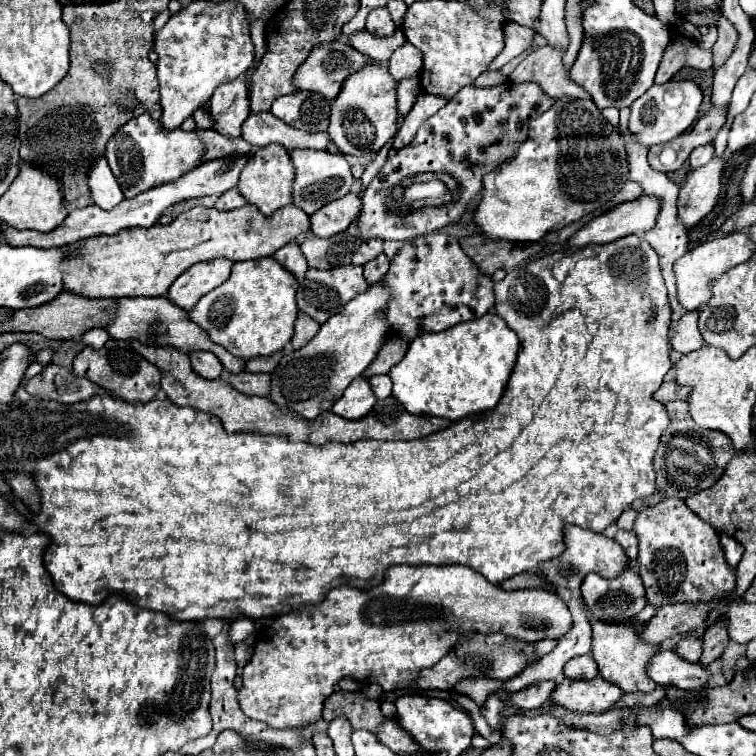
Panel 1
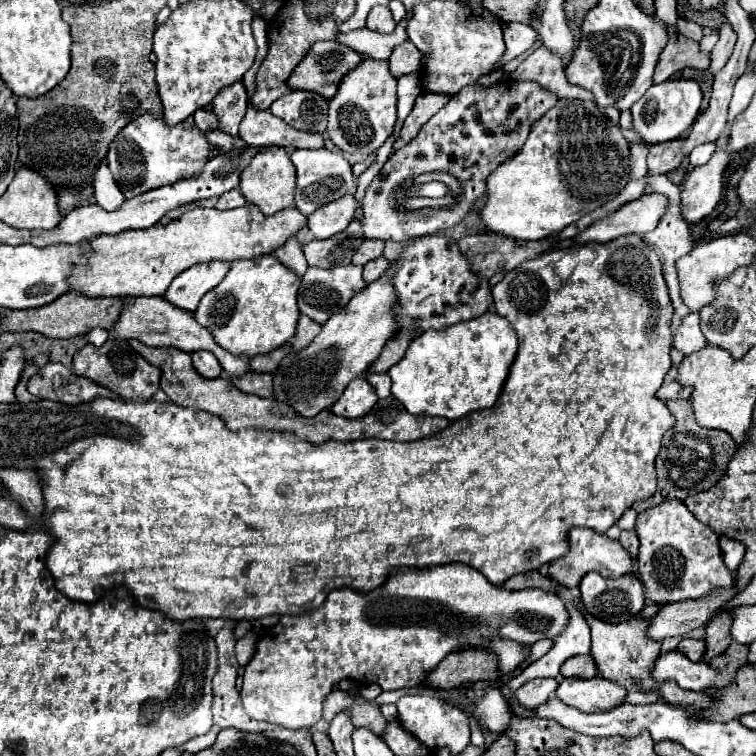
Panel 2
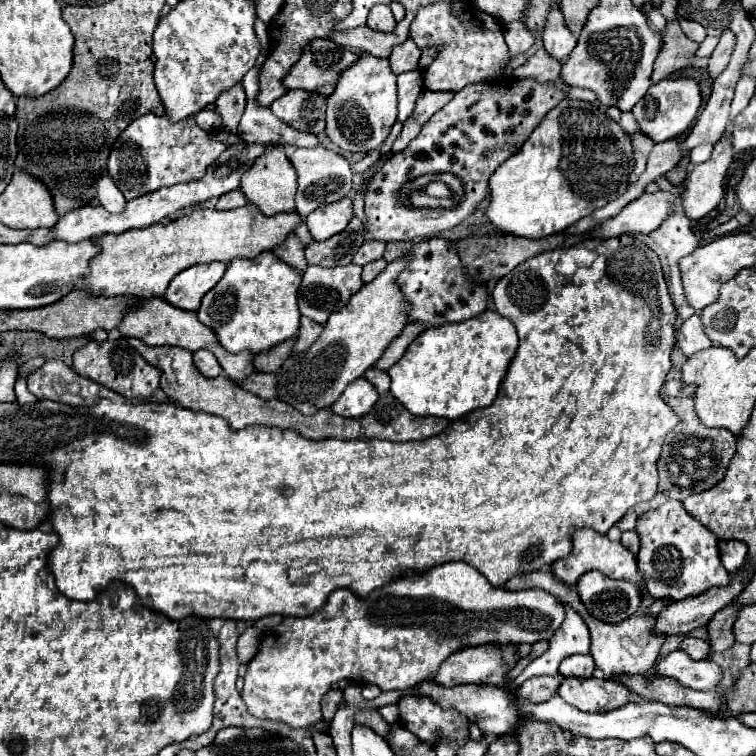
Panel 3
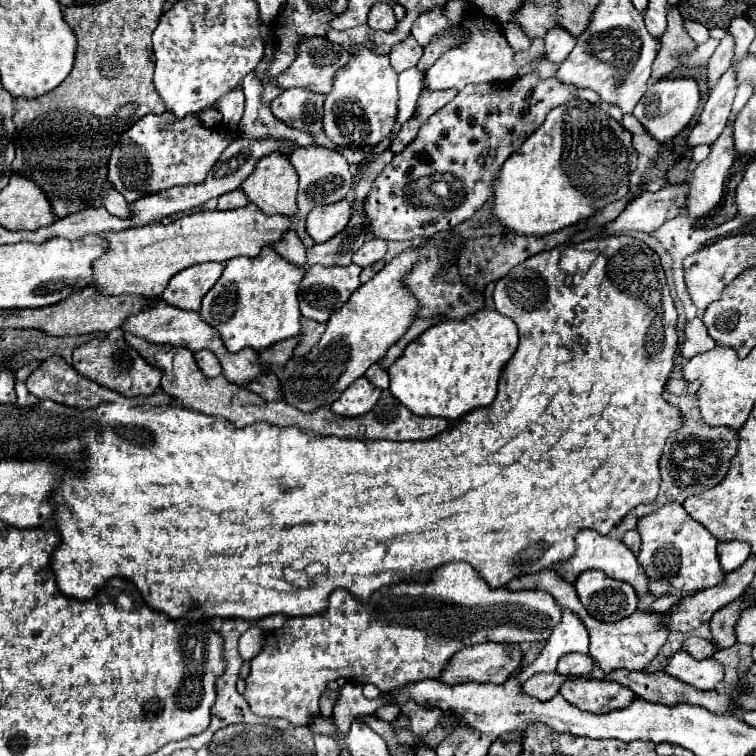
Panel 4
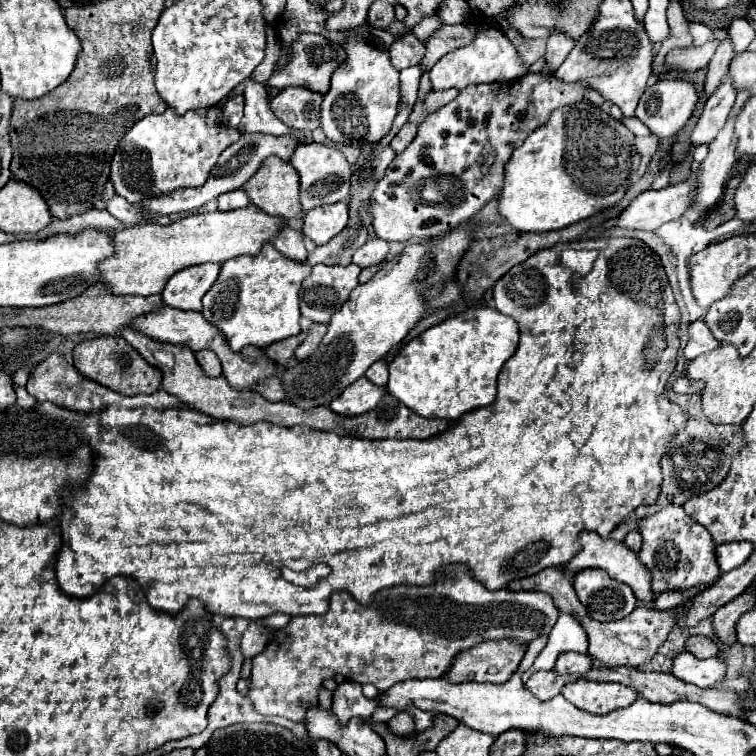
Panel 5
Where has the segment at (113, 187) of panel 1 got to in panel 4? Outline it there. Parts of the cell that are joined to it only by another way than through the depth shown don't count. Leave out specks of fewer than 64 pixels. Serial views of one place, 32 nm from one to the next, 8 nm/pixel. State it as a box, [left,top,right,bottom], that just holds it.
[102,190,132,220]

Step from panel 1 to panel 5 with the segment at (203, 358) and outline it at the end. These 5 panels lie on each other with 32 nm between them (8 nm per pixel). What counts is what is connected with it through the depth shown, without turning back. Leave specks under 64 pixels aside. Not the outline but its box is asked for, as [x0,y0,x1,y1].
[196,350,222,376]

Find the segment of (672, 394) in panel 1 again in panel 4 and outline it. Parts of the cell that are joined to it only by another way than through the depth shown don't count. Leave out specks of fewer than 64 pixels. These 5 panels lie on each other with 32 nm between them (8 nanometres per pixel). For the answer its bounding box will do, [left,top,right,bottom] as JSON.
[666,378,690,394]

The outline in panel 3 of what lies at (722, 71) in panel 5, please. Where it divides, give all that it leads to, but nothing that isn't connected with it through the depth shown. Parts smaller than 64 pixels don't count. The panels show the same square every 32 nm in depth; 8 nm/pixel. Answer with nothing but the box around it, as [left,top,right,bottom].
[708,28,734,80]

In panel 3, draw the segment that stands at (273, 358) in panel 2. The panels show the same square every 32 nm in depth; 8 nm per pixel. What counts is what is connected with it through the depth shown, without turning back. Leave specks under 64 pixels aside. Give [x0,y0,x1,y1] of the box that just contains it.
[254,338,296,372]

